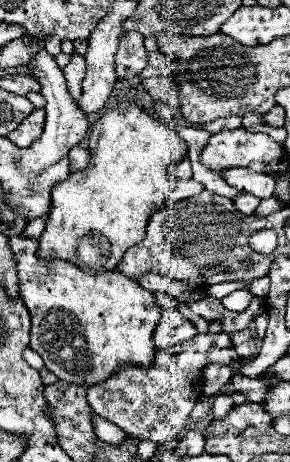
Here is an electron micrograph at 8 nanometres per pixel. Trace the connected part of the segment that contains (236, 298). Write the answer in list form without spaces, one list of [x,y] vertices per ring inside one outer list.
[[[239,289],[233,291],[231,295],[223,297],[221,303],[229,309],[229,311],[245,311],[245,307],[249,307],[249,303],[253,301],[253,293],[249,289]]]

